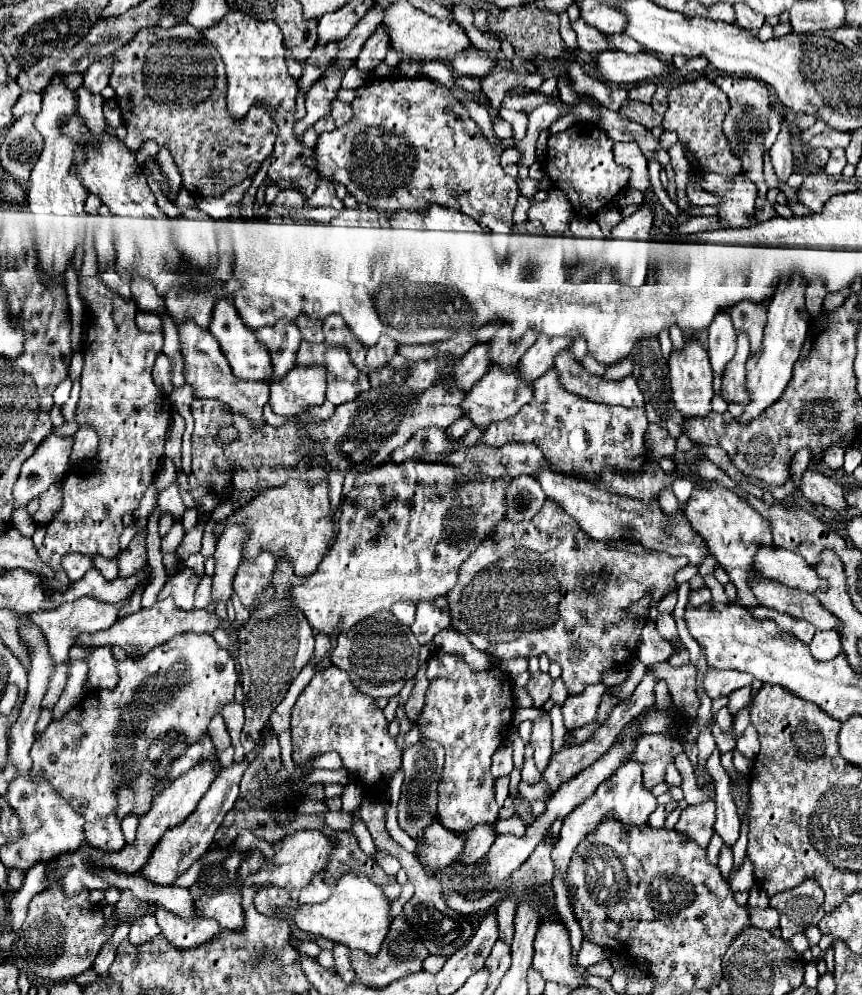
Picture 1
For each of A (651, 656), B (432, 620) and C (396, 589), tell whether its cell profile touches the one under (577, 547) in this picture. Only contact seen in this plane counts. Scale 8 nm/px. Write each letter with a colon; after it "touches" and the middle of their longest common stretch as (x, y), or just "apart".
A: touches (638, 639)
B: touches (449, 611)
C: touches (472, 551)

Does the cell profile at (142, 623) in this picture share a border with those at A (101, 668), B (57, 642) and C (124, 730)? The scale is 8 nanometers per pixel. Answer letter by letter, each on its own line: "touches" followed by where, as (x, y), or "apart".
A: touches (102, 645)
B: touches (94, 633)
C: touches (174, 636)

